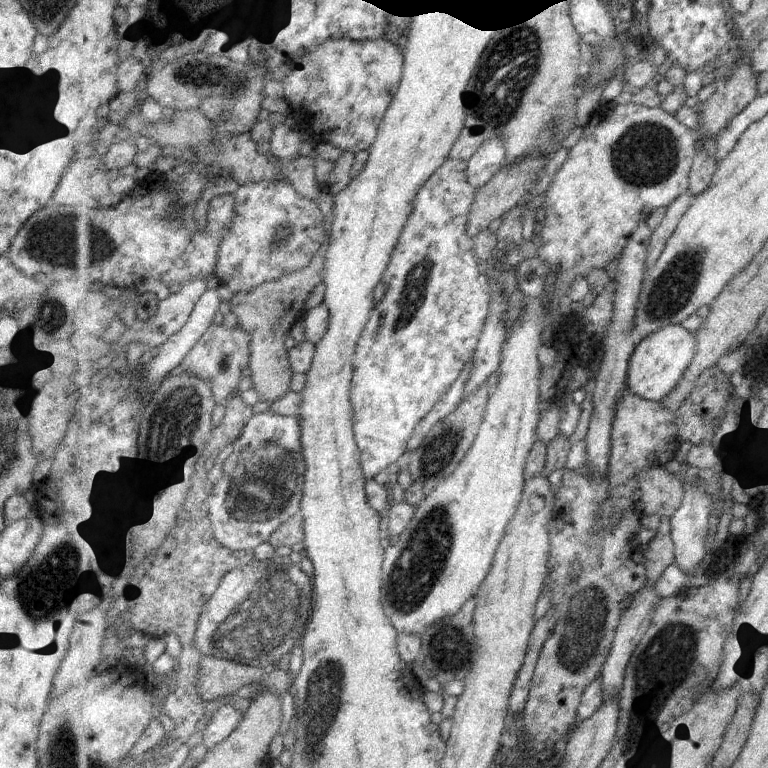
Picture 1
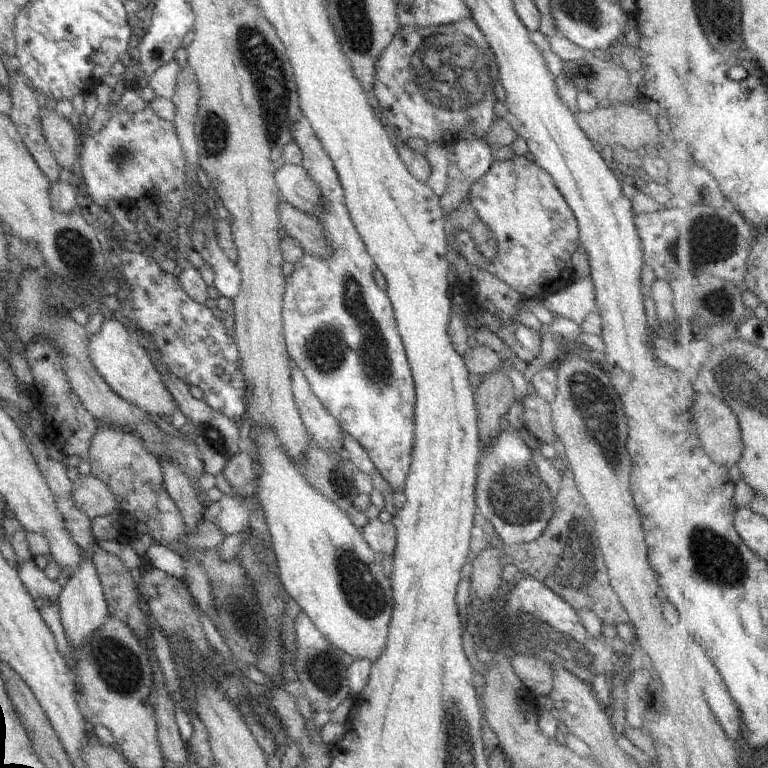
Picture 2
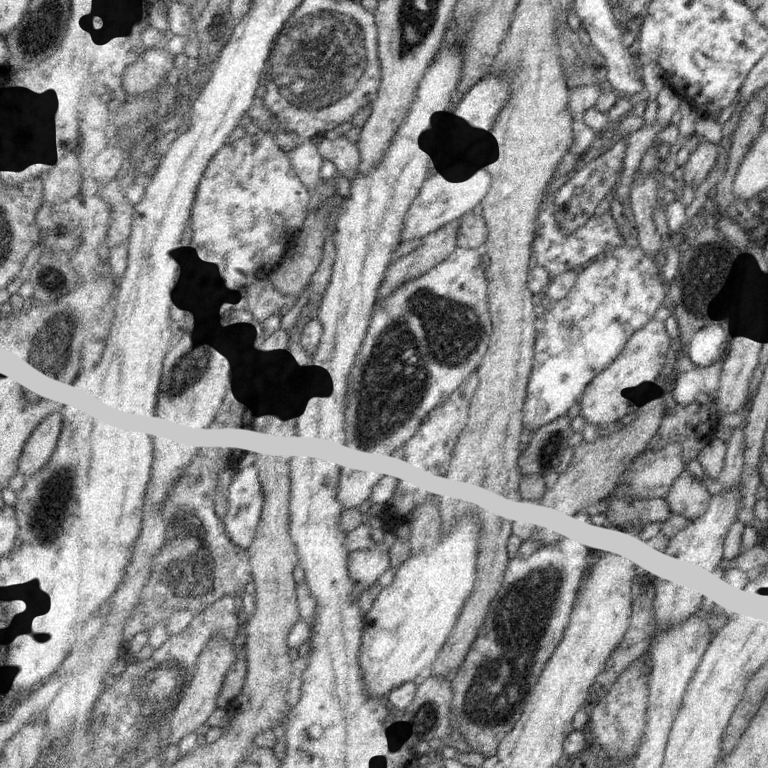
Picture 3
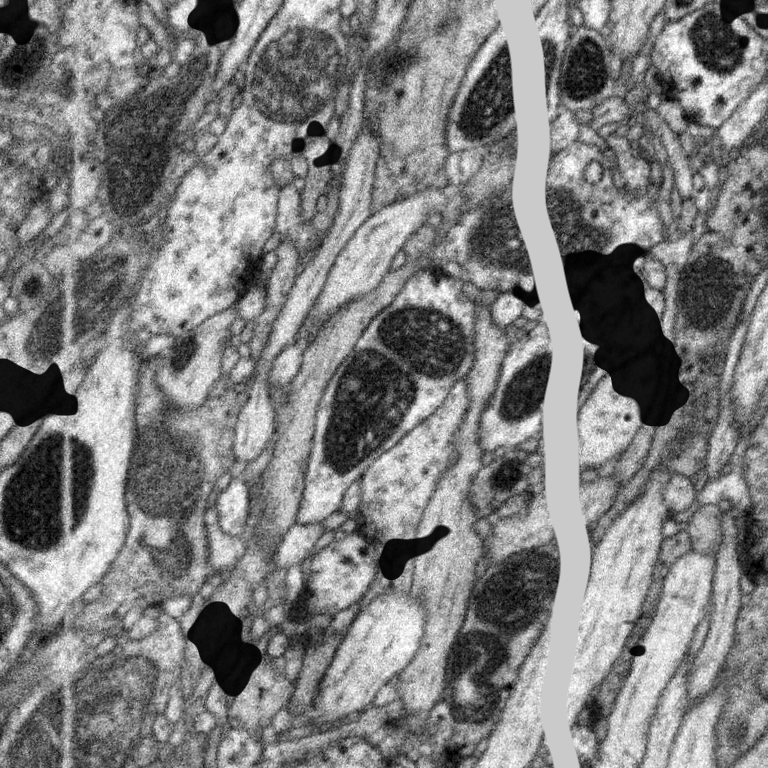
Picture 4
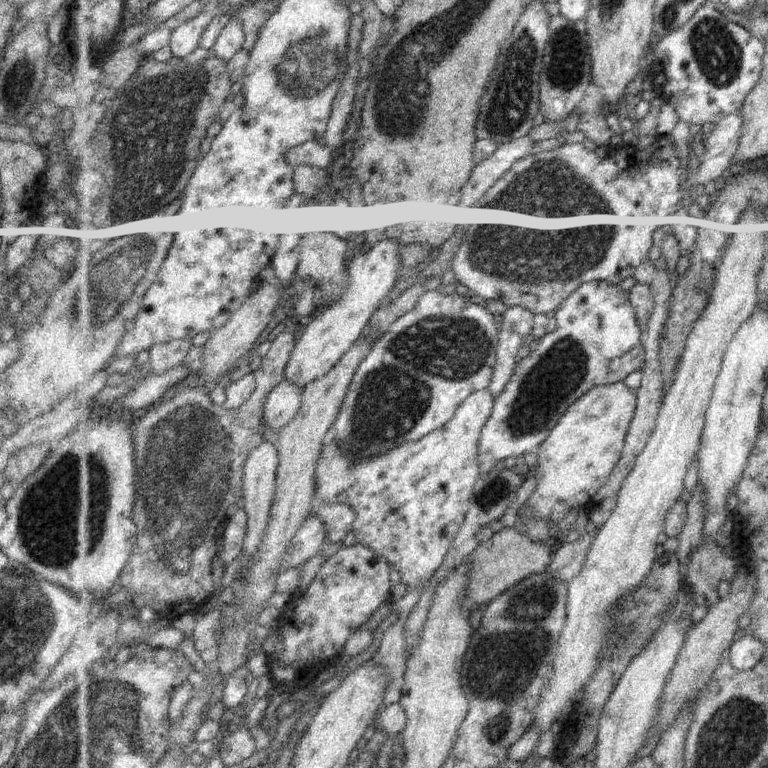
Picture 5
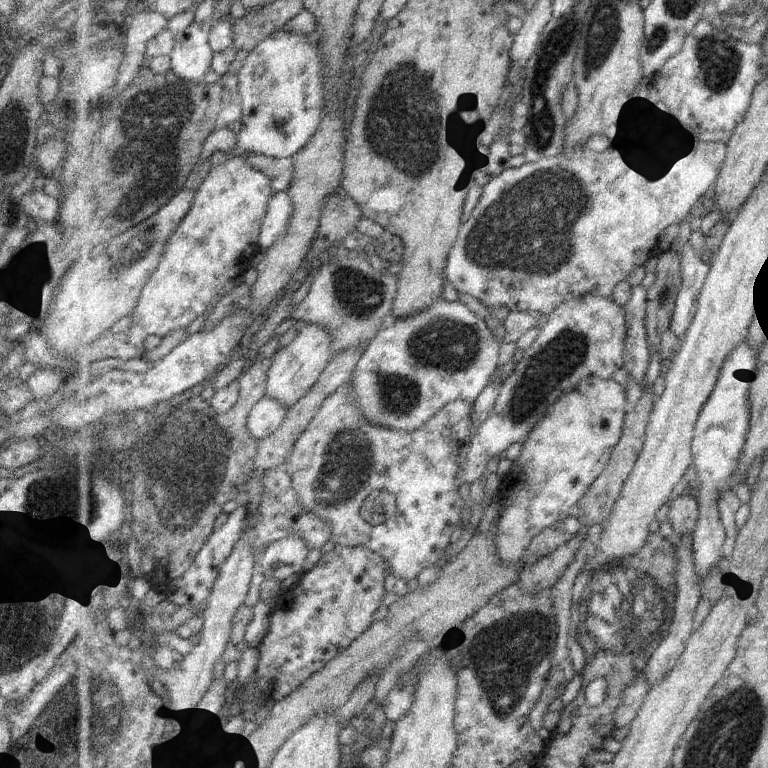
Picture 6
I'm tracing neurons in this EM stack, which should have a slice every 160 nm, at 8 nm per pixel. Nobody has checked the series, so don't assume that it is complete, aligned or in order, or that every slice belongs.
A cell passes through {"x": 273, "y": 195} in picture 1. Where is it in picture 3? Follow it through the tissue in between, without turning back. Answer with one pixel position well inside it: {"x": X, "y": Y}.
{"x": 251, "y": 205}

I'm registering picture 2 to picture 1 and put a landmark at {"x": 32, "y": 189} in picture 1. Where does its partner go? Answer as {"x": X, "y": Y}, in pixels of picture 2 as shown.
{"x": 735, "y": 189}

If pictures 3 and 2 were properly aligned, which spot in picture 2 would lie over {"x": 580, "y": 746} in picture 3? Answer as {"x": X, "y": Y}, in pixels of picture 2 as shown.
{"x": 184, "y": 736}

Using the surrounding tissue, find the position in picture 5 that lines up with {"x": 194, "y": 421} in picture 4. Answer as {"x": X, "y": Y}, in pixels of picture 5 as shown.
{"x": 209, "y": 428}

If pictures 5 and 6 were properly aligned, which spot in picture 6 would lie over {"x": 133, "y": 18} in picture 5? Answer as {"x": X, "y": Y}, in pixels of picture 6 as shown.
{"x": 133, "y": 25}

